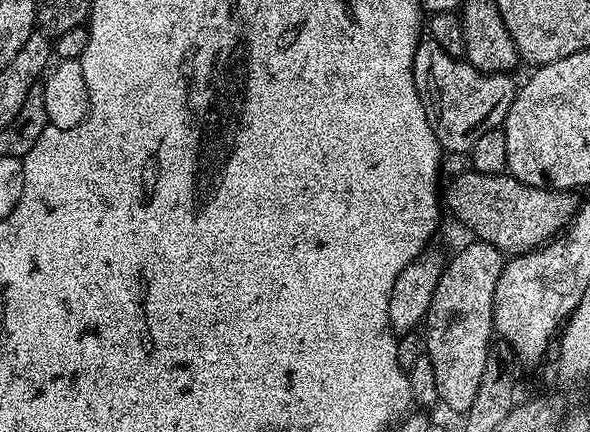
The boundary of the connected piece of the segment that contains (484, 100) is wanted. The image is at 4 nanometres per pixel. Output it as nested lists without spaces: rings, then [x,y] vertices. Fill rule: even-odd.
[[[432,41],[418,42],[413,76],[425,106],[427,121],[446,152],[472,151],[475,141],[479,141],[483,133],[496,131],[504,124],[513,98],[517,95],[518,84],[513,83],[512,74],[485,75],[468,61],[448,55]]]

